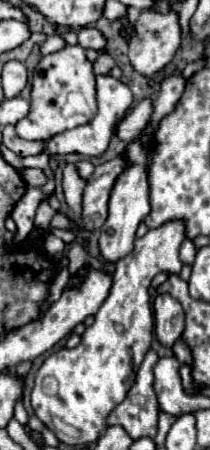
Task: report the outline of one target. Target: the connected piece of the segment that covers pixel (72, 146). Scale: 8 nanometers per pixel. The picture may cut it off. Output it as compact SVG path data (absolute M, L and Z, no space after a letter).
M97 75L97 105L99 105L97 115L87 125L83 125L83 127L65 131L63 135L57 135L57 137L51 137L43 151L49 157L71 155L71 153L79 153L79 155L87 155L87 157L103 155L107 151L113 135L115 135L113 133L115 123L125 117L125 113L129 111L131 103L133 103L133 95L131 95L131 89L125 83L121 83L119 79L115 79L111 75Z

